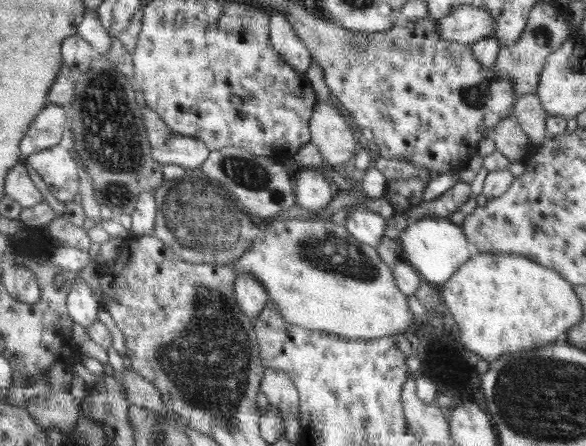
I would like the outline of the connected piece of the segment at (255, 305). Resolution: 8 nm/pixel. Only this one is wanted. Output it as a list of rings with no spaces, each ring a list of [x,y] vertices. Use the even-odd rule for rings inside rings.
[[[238,273],[235,289],[242,313],[255,320],[269,301],[266,287],[252,273]]]

